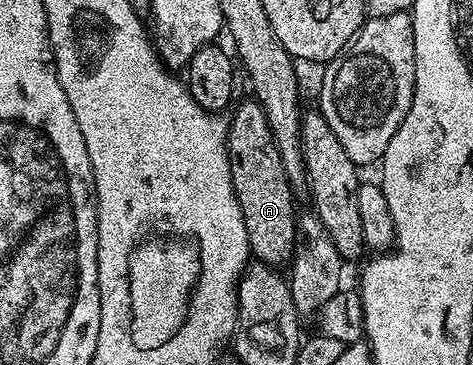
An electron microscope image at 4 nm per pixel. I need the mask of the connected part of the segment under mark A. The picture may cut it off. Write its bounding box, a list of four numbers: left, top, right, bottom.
[226,97,296,268]

